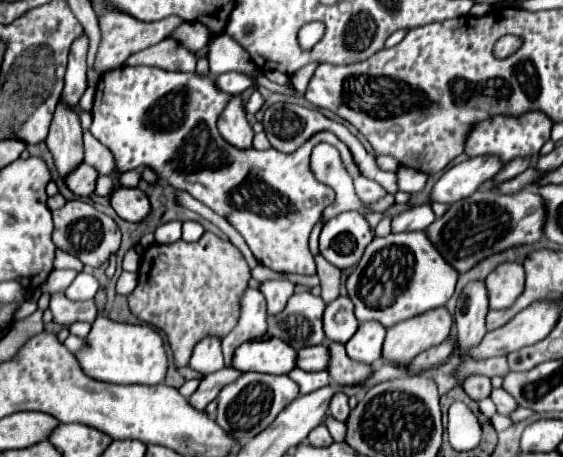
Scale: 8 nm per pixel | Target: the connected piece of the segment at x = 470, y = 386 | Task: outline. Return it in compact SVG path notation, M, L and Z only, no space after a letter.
M467 377L467 381L463 381L463 389L475 401L487 399L493 391L489 377Z

